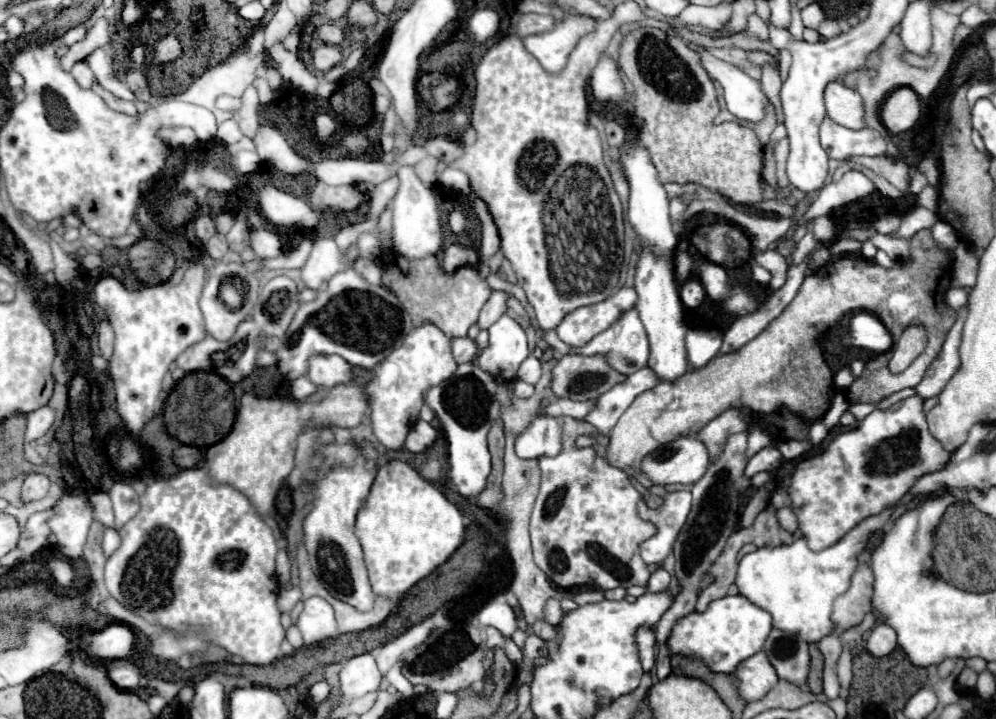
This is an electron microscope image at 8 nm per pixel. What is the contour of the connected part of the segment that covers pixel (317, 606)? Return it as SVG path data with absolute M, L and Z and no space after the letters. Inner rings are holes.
M310 597L304 601L304 609L300 613L296 627L302 631L306 647L318 645L318 643L338 635L334 609L322 597Z

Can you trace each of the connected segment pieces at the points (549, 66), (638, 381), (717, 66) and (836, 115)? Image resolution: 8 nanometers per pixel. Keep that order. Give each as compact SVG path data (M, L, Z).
M566 13L558 23L554 23L554 31L544 31L542 35L528 35L524 47L542 63L548 73L560 71L572 49L578 41L596 29L596 19L578 13Z
M646 365L642 367L642 371L636 371L634 375L630 375L624 383L618 383L610 391L600 395L596 409L584 421L592 423L598 429L596 435L608 435L616 425L618 417L630 407L630 403L640 393L656 385L658 385L658 375L654 375L654 371L650 371L650 367Z
M704 47L698 49L698 55L710 77L722 83L728 111L734 113L738 119L760 121L766 109L766 95L760 81L748 77L734 65L714 59L714 55L710 55Z
M832 81L826 85L824 105L826 105L826 115L834 119L838 125L844 125L848 129L864 127L862 97L854 89L846 87L844 83Z

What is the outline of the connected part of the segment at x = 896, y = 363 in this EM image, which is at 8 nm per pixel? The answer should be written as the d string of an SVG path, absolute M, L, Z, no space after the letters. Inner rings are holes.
M908 327L892 349L890 371L894 373L904 371L924 351L924 347L926 347L924 327Z

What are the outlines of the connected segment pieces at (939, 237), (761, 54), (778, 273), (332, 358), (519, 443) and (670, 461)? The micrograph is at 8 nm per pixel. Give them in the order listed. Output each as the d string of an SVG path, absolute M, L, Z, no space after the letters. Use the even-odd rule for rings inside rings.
M938 219L930 231L932 231L932 239L936 241L936 247L942 251L954 251L956 245L960 243L956 231L942 219Z
M748 51L748 61L750 61L752 65L756 65L756 67L764 67L764 65L768 65L768 63L772 63L772 65L778 63L778 59L776 59L774 55L766 53L766 51Z
M768 249L768 251L762 251L762 253L752 253L752 263L768 269L772 273L772 281L768 285L768 291L766 293L772 293L772 291L778 291L778 287L782 287L782 283L786 281L786 271L788 271L788 265L786 265L786 259Z
M316 355L310 359L306 377L320 387L336 387L342 383L352 383L356 379L356 367L340 355Z
M536 417L516 439L516 455L522 459L558 455L562 449L562 423L556 417Z
M680 437L642 459L640 471L654 485L696 483L708 467L708 451L696 437Z

